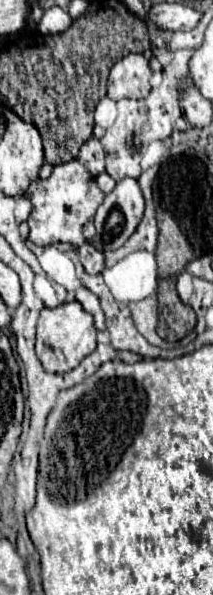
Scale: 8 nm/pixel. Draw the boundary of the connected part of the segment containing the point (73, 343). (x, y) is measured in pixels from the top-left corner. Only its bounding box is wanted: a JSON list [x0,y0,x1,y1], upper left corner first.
[35,302,97,374]

